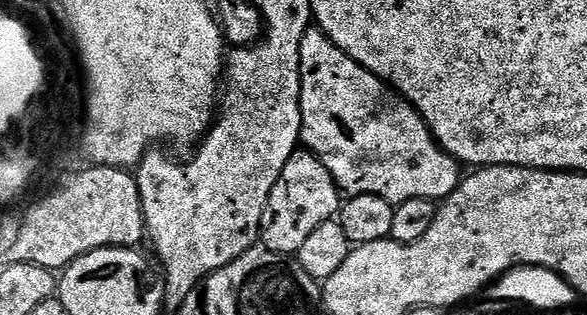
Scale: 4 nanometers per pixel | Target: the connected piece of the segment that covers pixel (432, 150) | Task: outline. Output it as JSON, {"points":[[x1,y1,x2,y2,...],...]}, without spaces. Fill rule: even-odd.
{"points":[[310,28,303,36,299,64,300,145,331,172,342,195,378,194,396,204,412,198,444,200,457,191,462,163,437,143,421,113,392,86,351,60,320,28]]}

